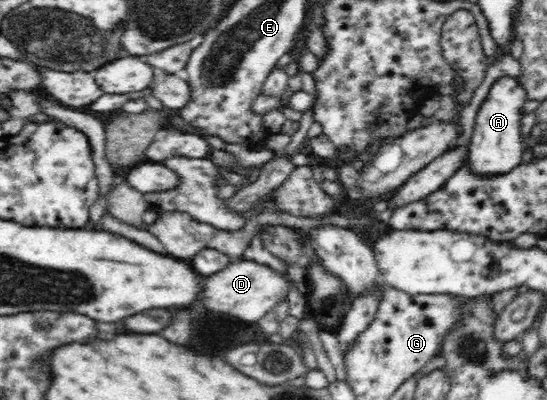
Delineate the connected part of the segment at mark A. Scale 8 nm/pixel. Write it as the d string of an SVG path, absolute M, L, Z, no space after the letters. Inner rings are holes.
M504 76L492 84L486 98L480 104L468 148L467 166L472 174L496 176L508 174L520 164L522 157L522 137L520 137L520 108L526 102L526 91L516 77Z

